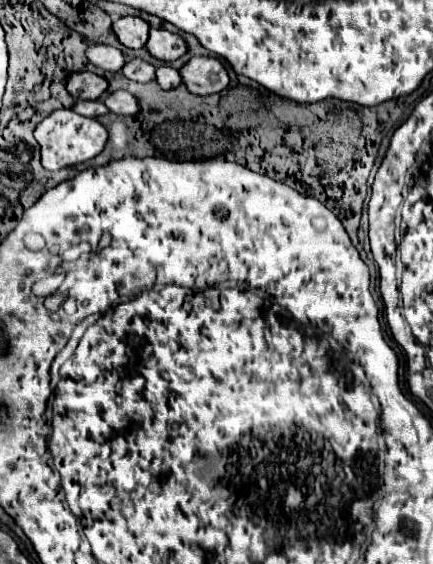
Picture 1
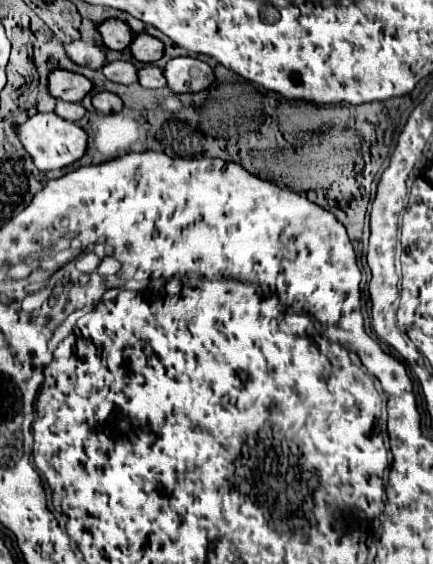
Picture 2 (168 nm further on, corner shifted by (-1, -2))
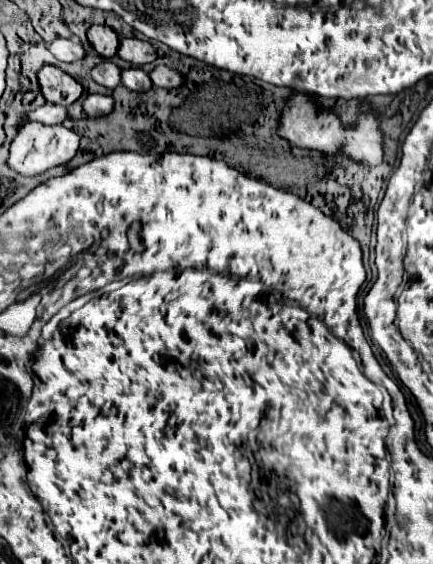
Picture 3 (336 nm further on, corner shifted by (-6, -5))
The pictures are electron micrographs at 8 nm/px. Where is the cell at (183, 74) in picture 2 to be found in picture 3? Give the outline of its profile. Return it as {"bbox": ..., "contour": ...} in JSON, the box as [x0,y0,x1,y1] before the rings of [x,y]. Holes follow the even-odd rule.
{"bbox":[151,66,185,88],"contour":[[[157,66],[151,72],[151,80],[155,86],[161,88],[179,88],[185,84],[185,76],[179,70],[173,70],[169,66]]]}

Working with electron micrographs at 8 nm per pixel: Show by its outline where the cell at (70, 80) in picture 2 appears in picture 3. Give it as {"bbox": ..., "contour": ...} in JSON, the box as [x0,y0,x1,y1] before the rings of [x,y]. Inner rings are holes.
{"bbox":[39,66,83,108],"contour":[[[43,66],[43,70],[39,70],[39,84],[45,100],[65,108],[79,100],[83,94],[83,86],[57,66]]]}

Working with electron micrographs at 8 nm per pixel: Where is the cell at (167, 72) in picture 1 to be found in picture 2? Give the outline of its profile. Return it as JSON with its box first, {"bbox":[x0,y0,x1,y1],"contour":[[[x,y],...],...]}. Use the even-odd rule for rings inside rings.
{"bbox":[138,65,166,89],"contour":[[[146,65],[142,69],[138,69],[138,83],[146,89],[160,89],[166,87],[166,79],[162,75],[162,69]]]}

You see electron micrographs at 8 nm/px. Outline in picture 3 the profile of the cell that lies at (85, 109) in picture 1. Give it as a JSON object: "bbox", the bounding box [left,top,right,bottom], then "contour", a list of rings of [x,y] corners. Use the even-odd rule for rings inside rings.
{"bbox":[21,104,69,124],"contour":[[[45,104],[33,112],[27,112],[21,120],[21,124],[27,124],[27,122],[43,122],[43,124],[63,124],[63,120],[67,120],[69,114],[63,106],[57,106],[57,104]]]}

